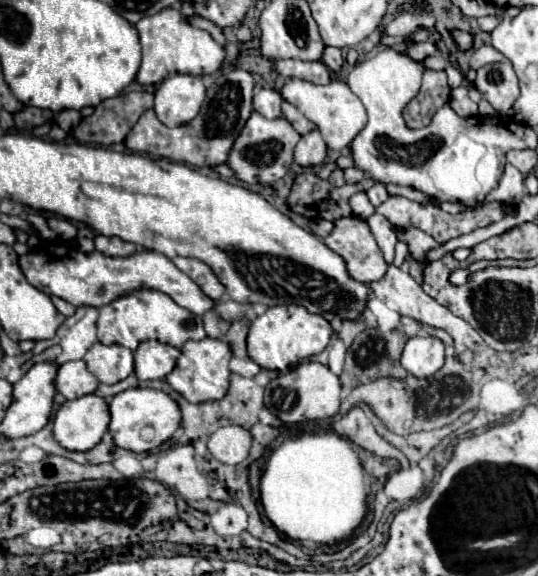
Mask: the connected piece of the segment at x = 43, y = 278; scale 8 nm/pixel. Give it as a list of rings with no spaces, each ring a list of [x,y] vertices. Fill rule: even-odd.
[[[62,244],[52,248],[52,254],[44,250],[34,250],[34,252],[28,252],[26,256],[20,256],[20,266],[34,288],[42,290],[48,296],[58,296],[74,306],[100,308],[128,292],[142,290],[142,288],[160,290],[168,294],[170,298],[174,298],[174,302],[178,302],[182,308],[198,316],[202,316],[214,306],[214,302],[200,290],[200,286],[194,280],[190,280],[186,274],[182,274],[172,264],[172,260],[152,250],[142,250],[126,258],[110,258],[100,252],[84,254],[76,250],[74,246]]]

